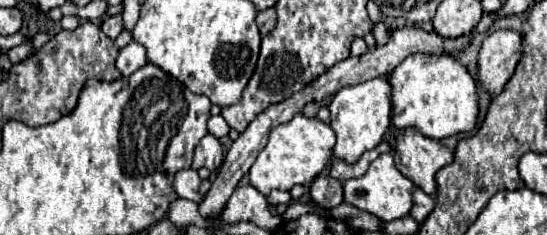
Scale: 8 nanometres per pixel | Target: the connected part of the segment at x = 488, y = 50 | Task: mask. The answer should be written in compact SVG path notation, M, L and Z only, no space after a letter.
M496 30L482 42L478 56L478 76L480 84L492 96L498 96L514 74L514 68L522 56L522 46L524 36L516 30Z

